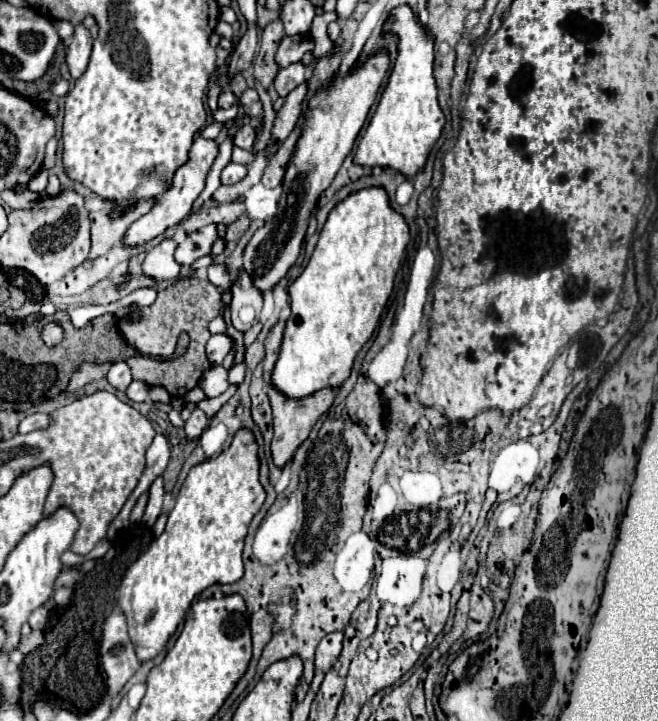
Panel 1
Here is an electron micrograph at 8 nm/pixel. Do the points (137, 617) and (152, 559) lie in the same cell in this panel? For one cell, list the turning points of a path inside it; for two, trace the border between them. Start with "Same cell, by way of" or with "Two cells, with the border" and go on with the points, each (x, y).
Same cell, by way of (141, 588)

